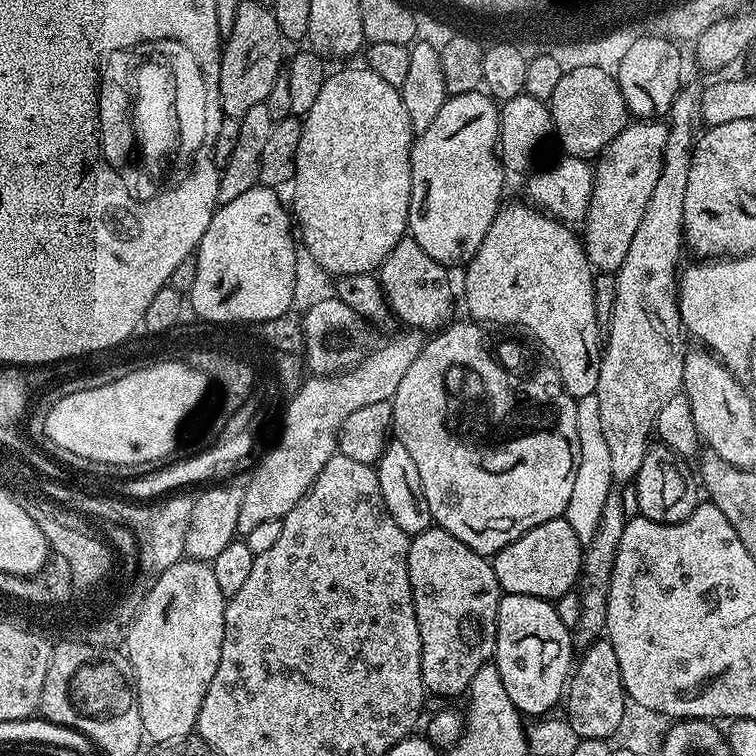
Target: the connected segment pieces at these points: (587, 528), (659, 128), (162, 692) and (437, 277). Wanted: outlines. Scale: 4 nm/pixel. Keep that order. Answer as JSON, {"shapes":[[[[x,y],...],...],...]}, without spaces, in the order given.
{"shapes":[[[[593,394],[582,396],[576,400],[578,414],[578,442],[576,447],[576,473],[574,474],[574,491],[570,494],[570,506],[565,510],[563,519],[574,526],[574,534],[578,534],[581,542],[594,538],[602,518],[602,506],[606,506],[606,498],[614,491],[612,467],[610,466],[610,449],[606,446],[606,438],[602,434],[602,414],[598,408],[598,398]]],[[[656,118],[637,119],[622,129],[595,161],[592,197],[582,224],[582,243],[588,263],[597,273],[616,273],[626,258],[626,250],[630,250],[634,230],[638,230],[638,222],[642,222],[642,214],[646,214],[646,202],[650,202],[650,194],[654,194],[654,186],[662,174],[668,129],[667,123]]],[[[182,558],[151,583],[152,589],[143,593],[140,608],[130,625],[126,655],[136,673],[136,701],[145,737],[149,741],[175,742],[196,732],[202,698],[206,698],[206,690],[210,690],[210,682],[214,682],[214,670],[218,670],[218,658],[222,658],[226,597],[218,590],[211,563],[203,560]]],[[[405,236],[396,244],[394,250],[385,256],[383,263],[378,269],[378,279],[383,286],[387,307],[404,322],[405,327],[416,328],[423,332],[434,332],[445,327],[451,321],[454,300],[452,298],[452,282],[448,274],[449,269],[431,258],[422,246],[418,246],[415,239]]]]}

